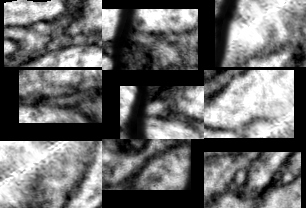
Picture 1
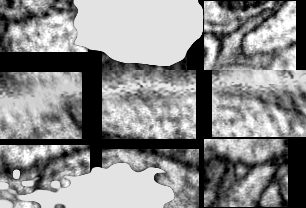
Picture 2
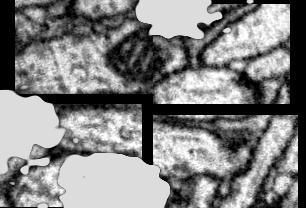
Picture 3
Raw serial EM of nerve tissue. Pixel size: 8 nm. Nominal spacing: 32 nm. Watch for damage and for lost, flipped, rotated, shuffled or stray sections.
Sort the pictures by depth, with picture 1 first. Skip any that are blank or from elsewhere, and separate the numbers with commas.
1, 3, 2

